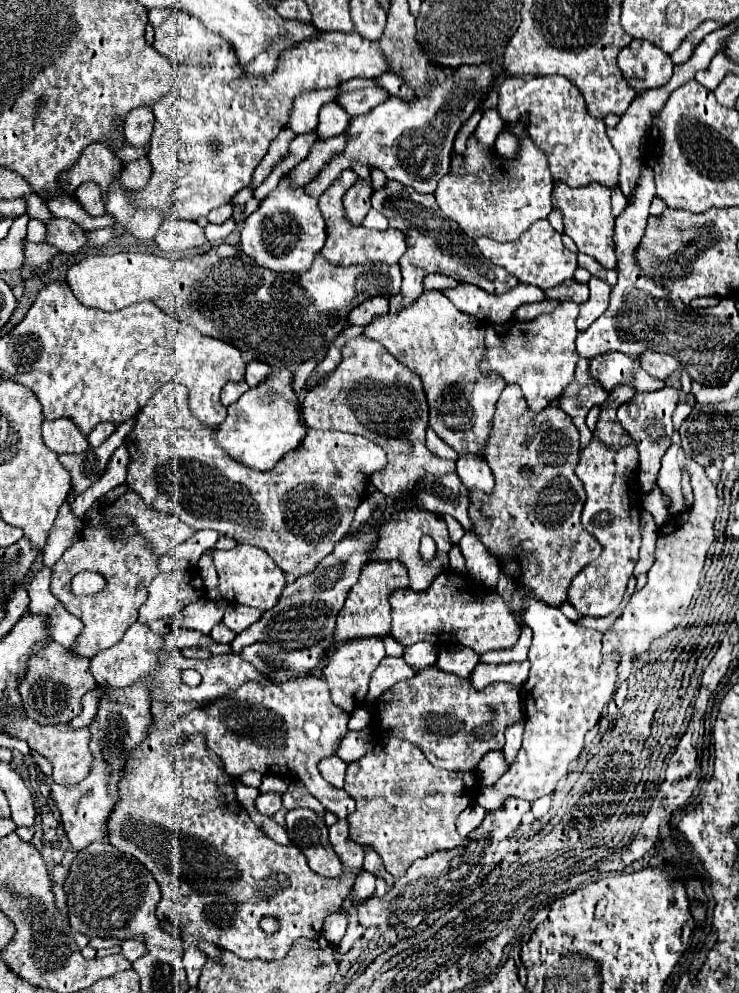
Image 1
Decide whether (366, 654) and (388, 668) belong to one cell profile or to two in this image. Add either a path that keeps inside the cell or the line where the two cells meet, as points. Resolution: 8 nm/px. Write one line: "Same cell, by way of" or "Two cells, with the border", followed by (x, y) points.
Two cells, with the border (368, 704), (366, 696), (368, 695), (372, 674), (378, 667), (378, 664), (386, 657)

